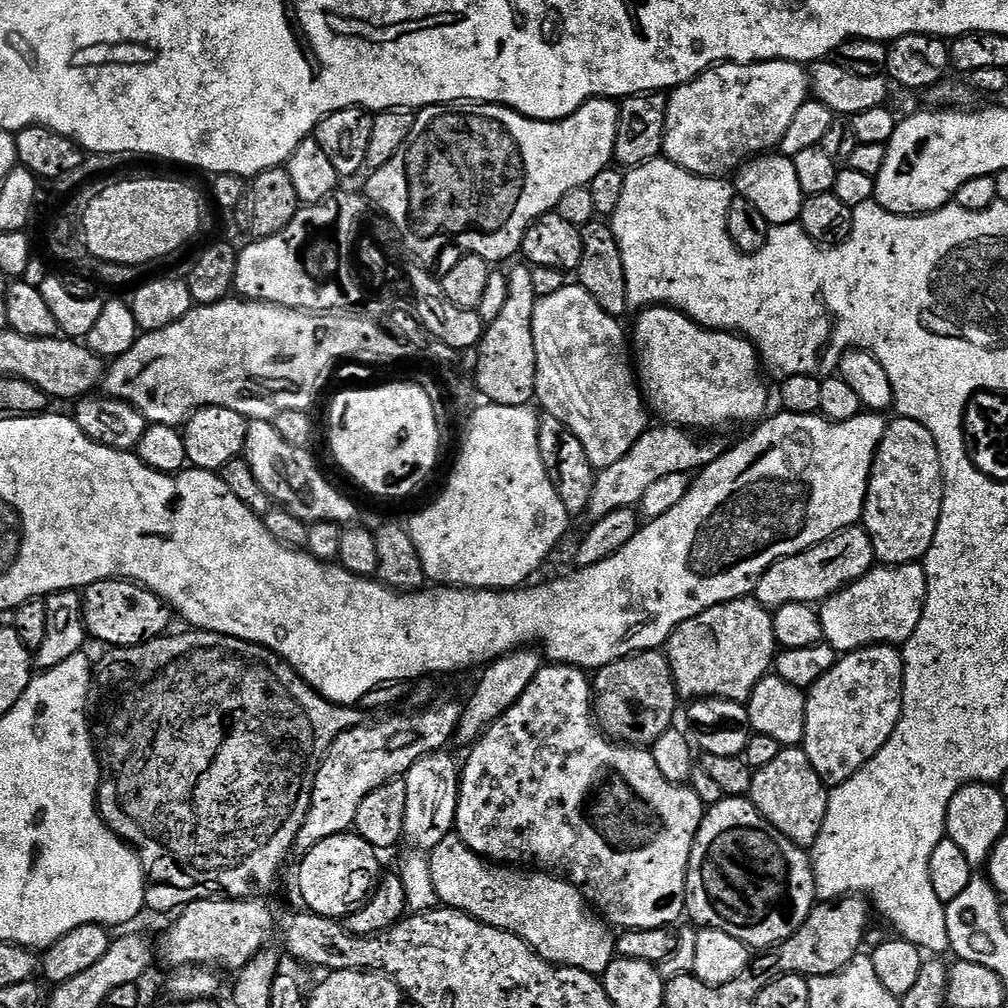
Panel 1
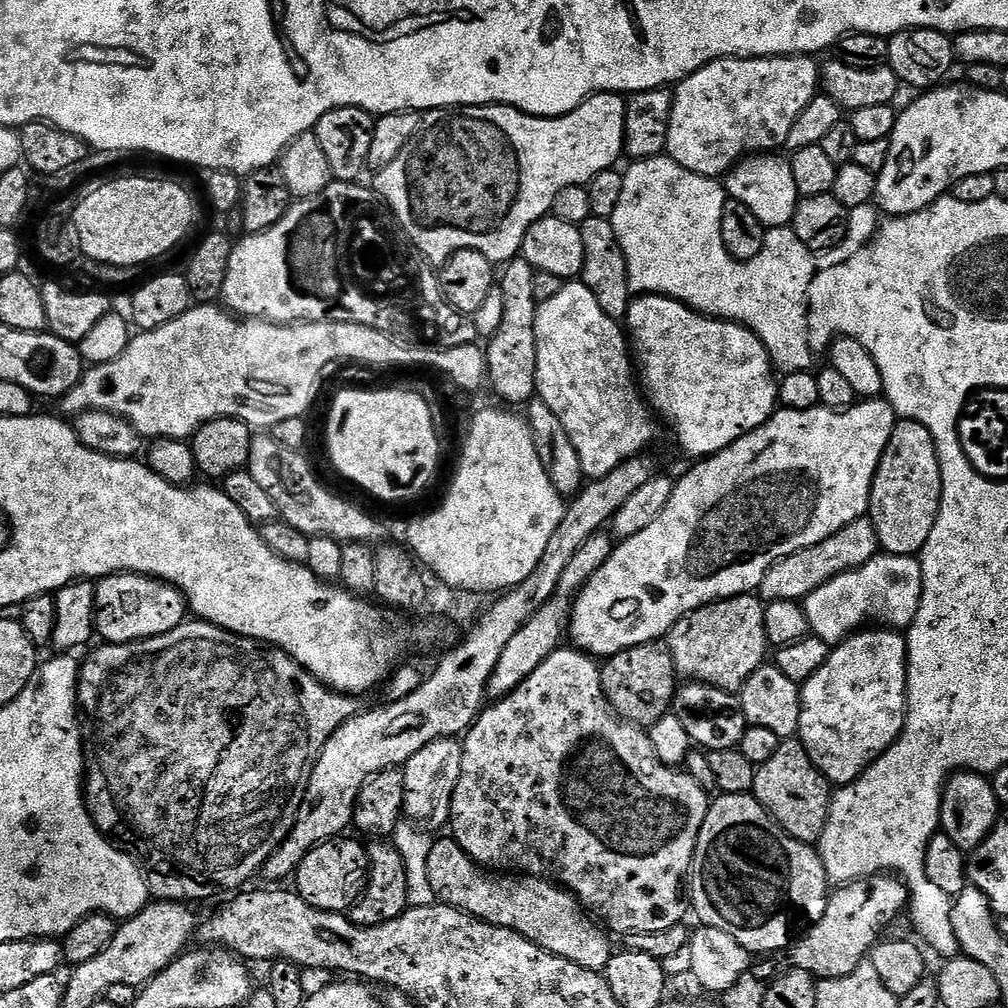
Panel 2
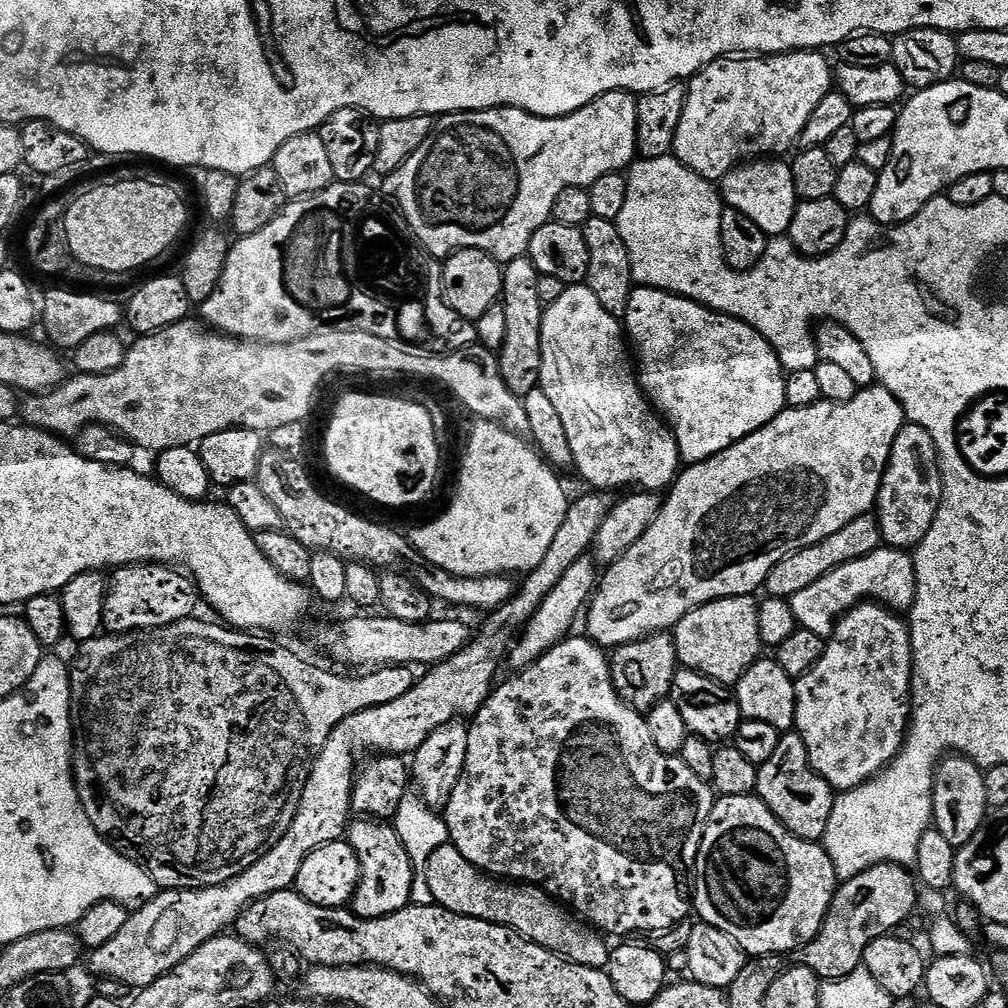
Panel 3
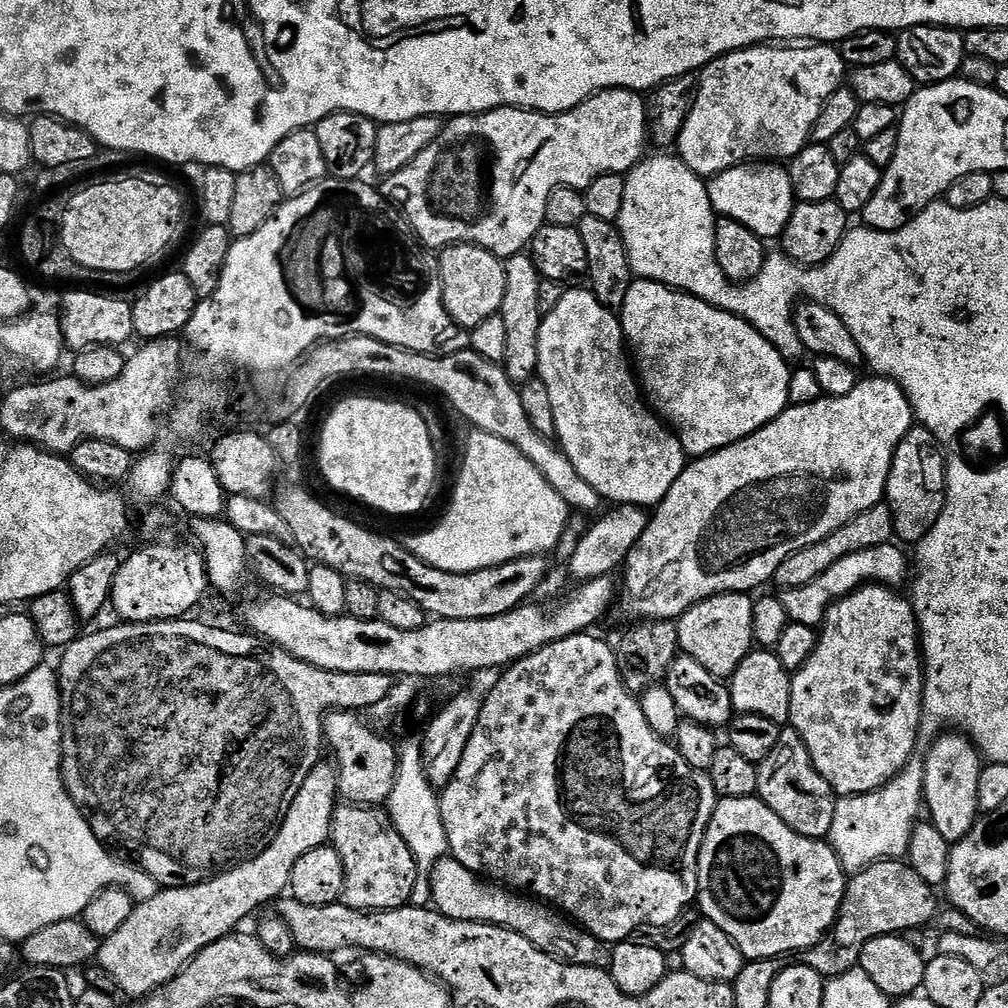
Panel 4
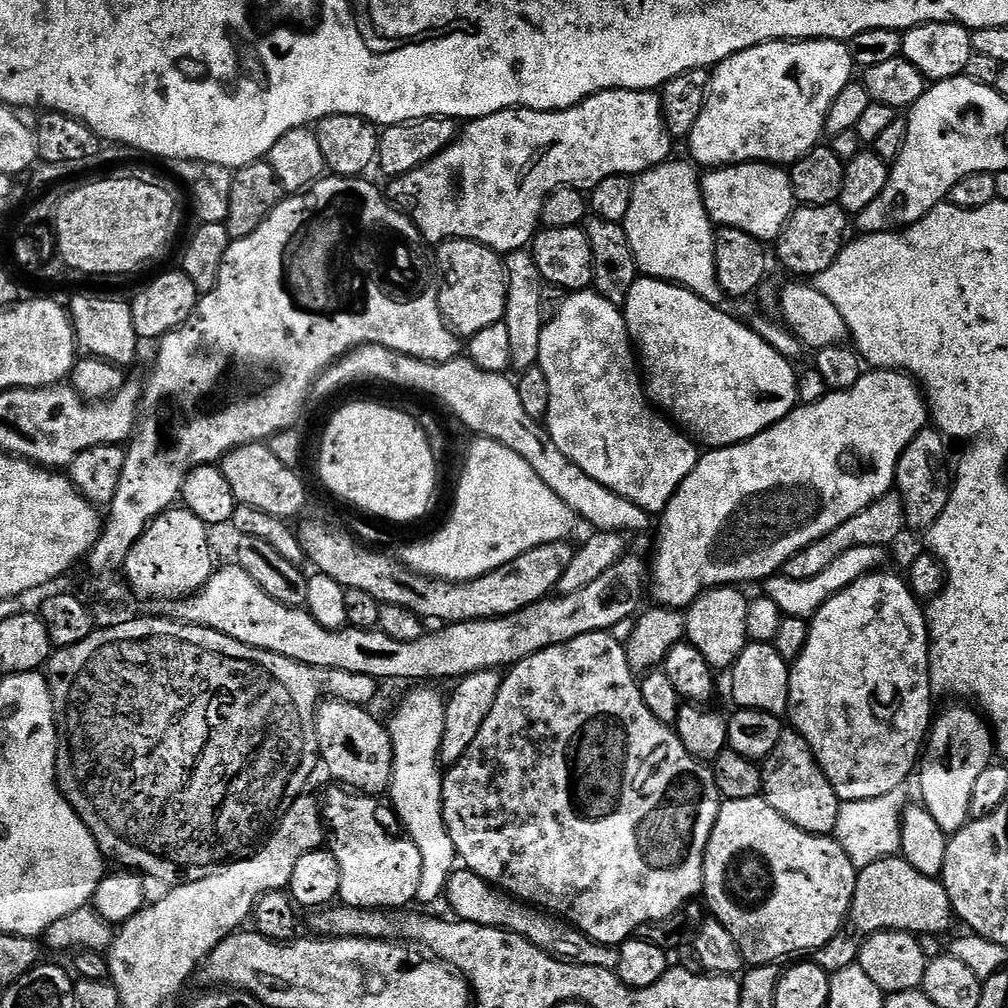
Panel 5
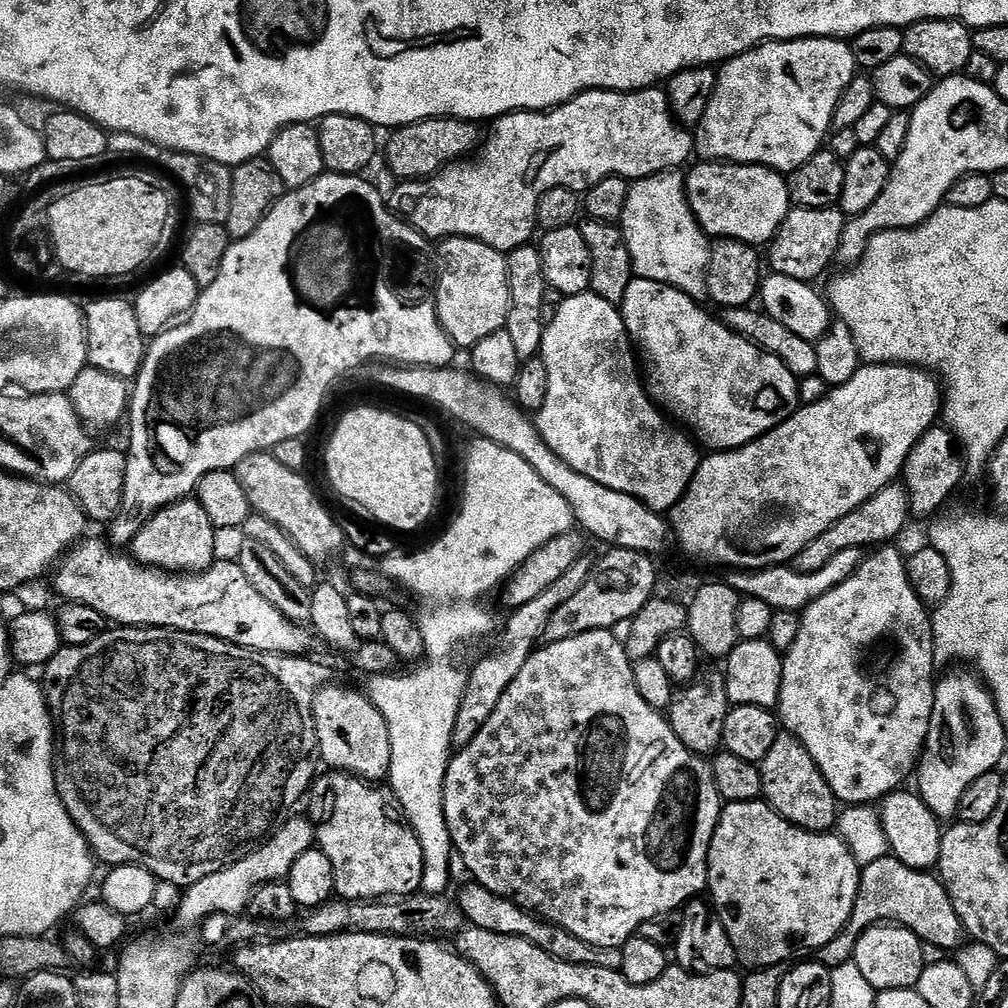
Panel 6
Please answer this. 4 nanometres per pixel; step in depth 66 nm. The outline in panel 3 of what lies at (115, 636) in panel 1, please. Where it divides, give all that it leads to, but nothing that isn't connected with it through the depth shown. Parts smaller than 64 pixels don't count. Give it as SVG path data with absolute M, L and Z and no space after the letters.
M130 564L117 568L108 580L104 628L112 634L152 632L197 615L198 593L191 576L167 564Z

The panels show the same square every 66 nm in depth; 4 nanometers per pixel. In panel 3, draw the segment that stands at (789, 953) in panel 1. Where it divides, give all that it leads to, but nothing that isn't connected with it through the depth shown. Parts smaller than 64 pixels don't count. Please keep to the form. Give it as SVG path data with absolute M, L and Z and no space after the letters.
M879 864L843 881L830 902L820 933L803 945L803 967L814 970L824 982L846 978L846 974L863 965L870 942L895 933L899 924L911 918L916 908L916 888L917 877L903 864Z

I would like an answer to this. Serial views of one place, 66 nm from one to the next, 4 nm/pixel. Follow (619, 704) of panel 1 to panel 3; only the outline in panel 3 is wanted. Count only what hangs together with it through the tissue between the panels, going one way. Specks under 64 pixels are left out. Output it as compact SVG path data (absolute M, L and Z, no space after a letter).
M654 632L624 644L611 653L612 681L616 692L637 712L644 714L660 701L669 699L672 683L678 671L676 638L668 632Z

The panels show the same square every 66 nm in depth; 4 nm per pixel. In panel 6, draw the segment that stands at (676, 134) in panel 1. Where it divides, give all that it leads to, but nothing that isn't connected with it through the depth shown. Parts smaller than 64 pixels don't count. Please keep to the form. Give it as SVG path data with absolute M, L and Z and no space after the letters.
M809 38L806 40L777 40L765 42L741 56L733 56L731 60L723 61L716 74L714 94L706 106L706 114L702 114L700 123L694 128L694 152L704 162L727 162L729 164L760 164L763 168L771 168L781 174L788 174L793 169L801 167L820 151L826 137L832 128L832 114L852 77L857 75L856 59L851 47L840 38Z

